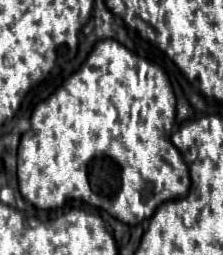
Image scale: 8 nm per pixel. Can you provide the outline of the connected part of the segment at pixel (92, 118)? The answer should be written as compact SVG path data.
M114 39L98 41L82 67L32 111L30 131L22 135L17 152L22 197L38 209L58 209L70 199L80 199L128 225L142 223L158 205L184 197L190 189L188 165L170 141L174 109L172 85L158 63L134 55Z

